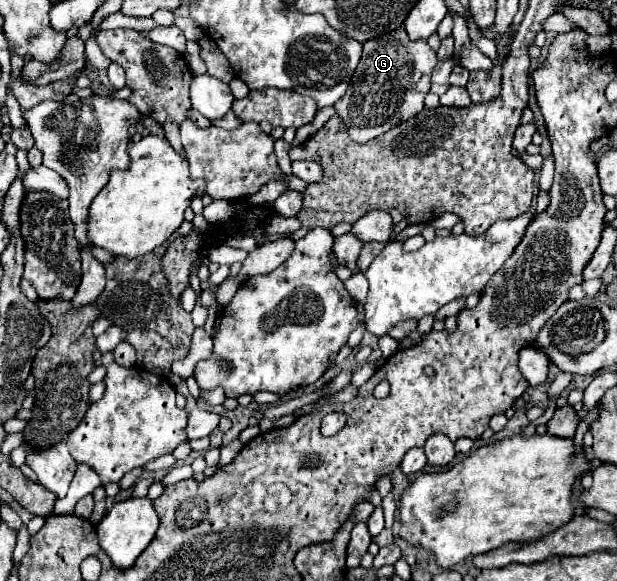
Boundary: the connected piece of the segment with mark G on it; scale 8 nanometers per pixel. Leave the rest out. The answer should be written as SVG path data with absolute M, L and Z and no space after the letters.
M403 28L363 44L363 56L349 84L349 92L335 104L335 114L341 116L351 140L363 144L421 112L435 64L435 50L425 40L409 40Z

